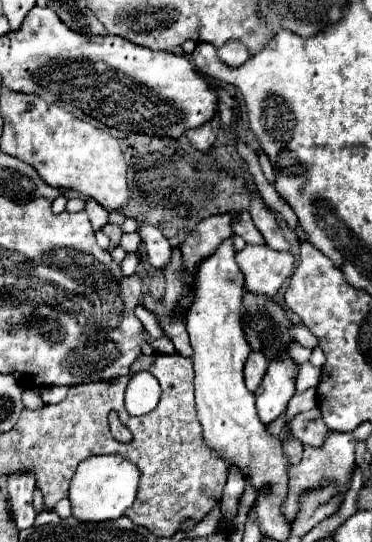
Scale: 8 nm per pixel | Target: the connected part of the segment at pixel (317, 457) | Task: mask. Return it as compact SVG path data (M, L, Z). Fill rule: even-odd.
M330 431L320 447L304 445L302 461L298 465L290 465L290 469L288 469L288 497L280 505L284 519L292 525L300 513L302 493L310 493L310 489L318 489L318 485L322 485L322 481L334 483L338 493L346 495L346 491L350 487L350 479L352 479L352 469L354 469L354 435L352 433Z

